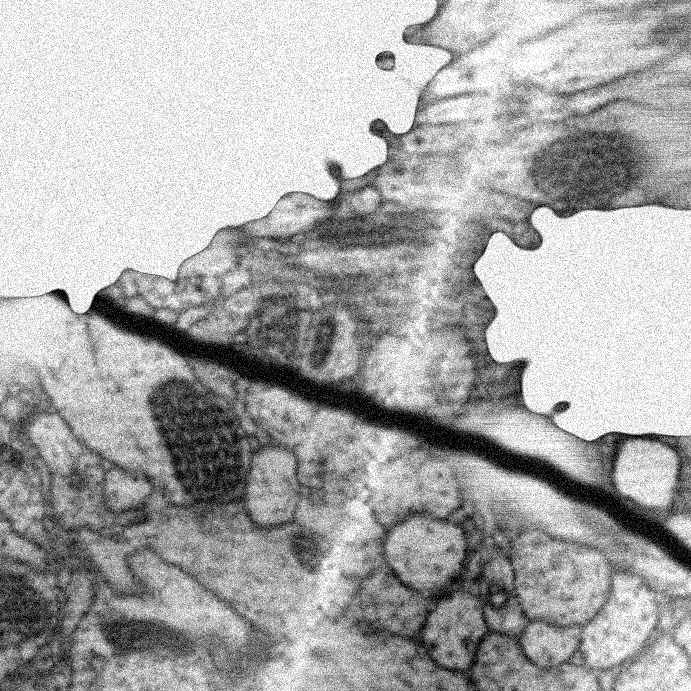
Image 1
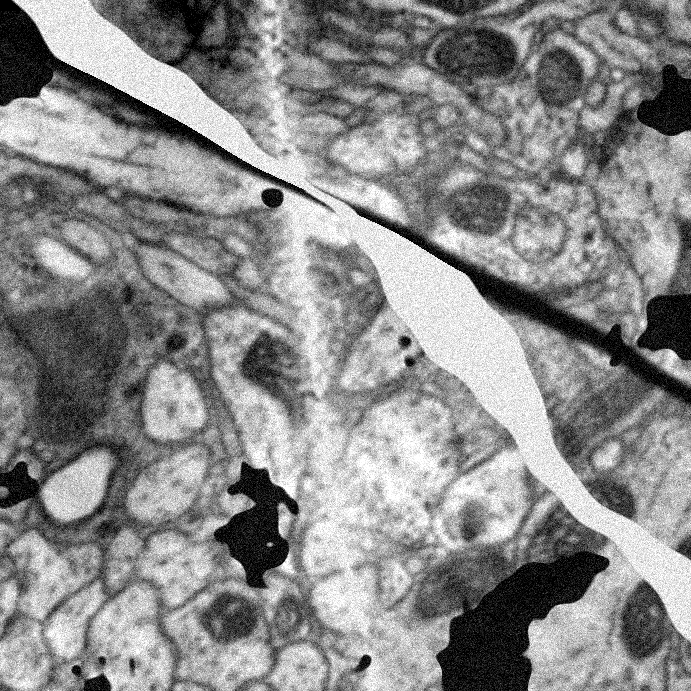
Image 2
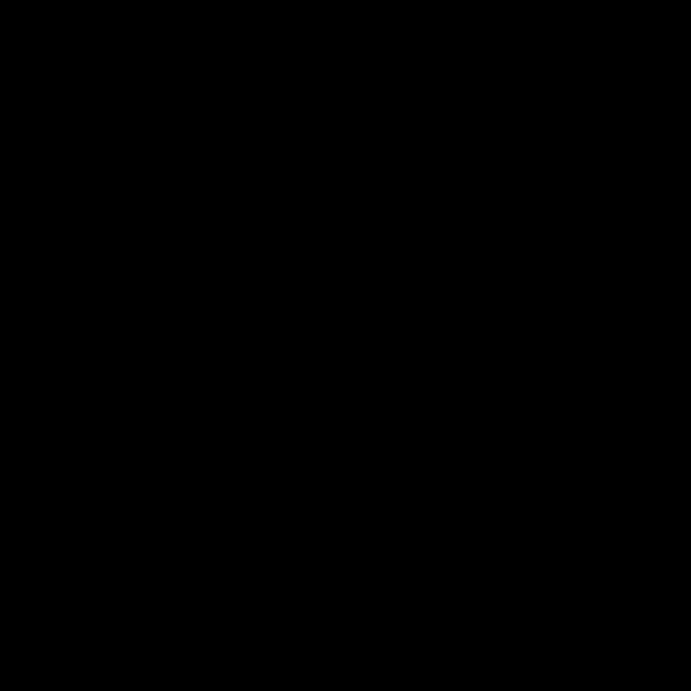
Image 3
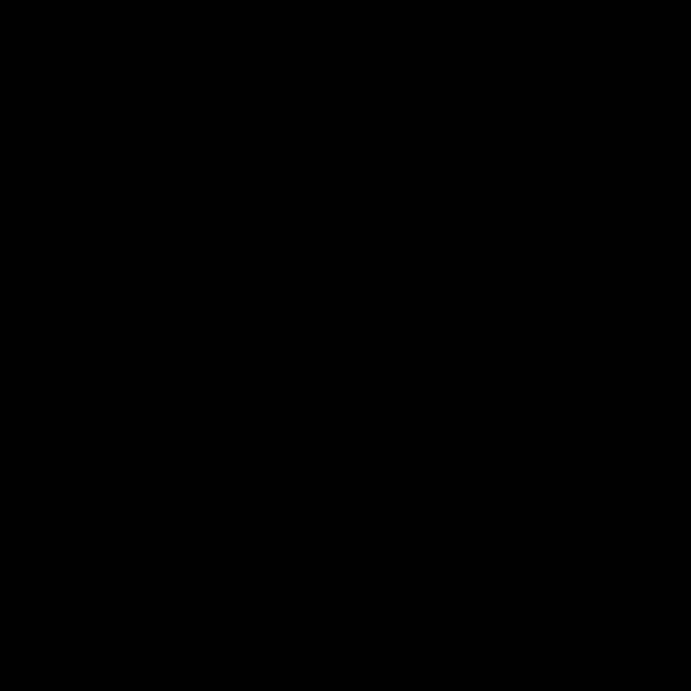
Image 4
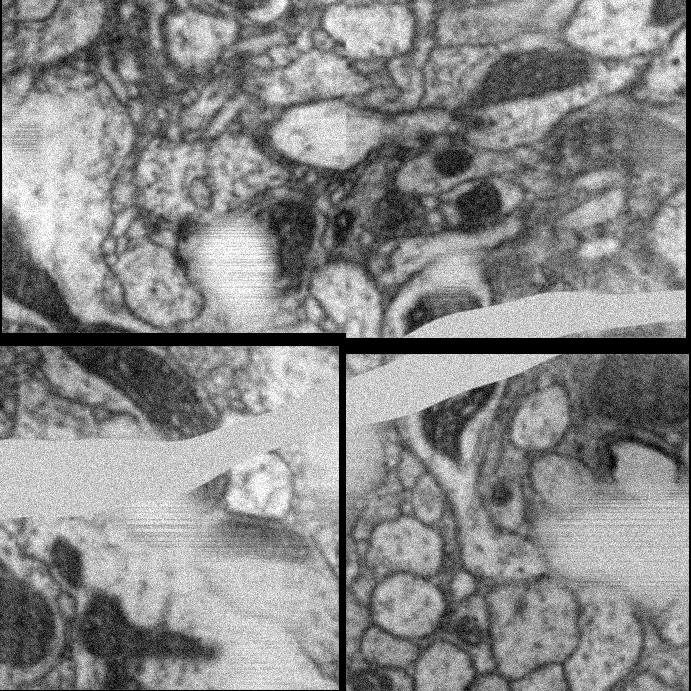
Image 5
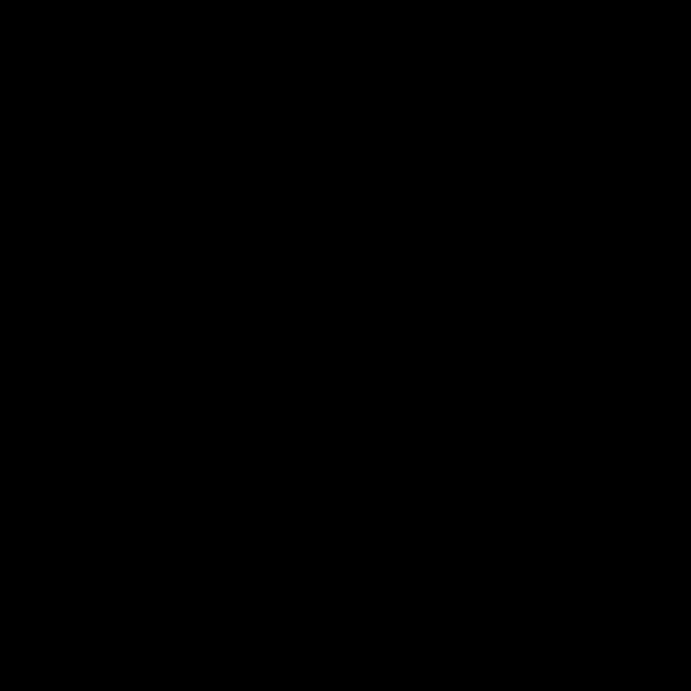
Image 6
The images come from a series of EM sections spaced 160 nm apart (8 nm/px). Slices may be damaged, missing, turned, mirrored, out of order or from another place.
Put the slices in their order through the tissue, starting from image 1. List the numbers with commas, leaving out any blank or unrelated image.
1, 5, 2

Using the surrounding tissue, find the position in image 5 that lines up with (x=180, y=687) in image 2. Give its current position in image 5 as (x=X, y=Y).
(x=553, y=659)

